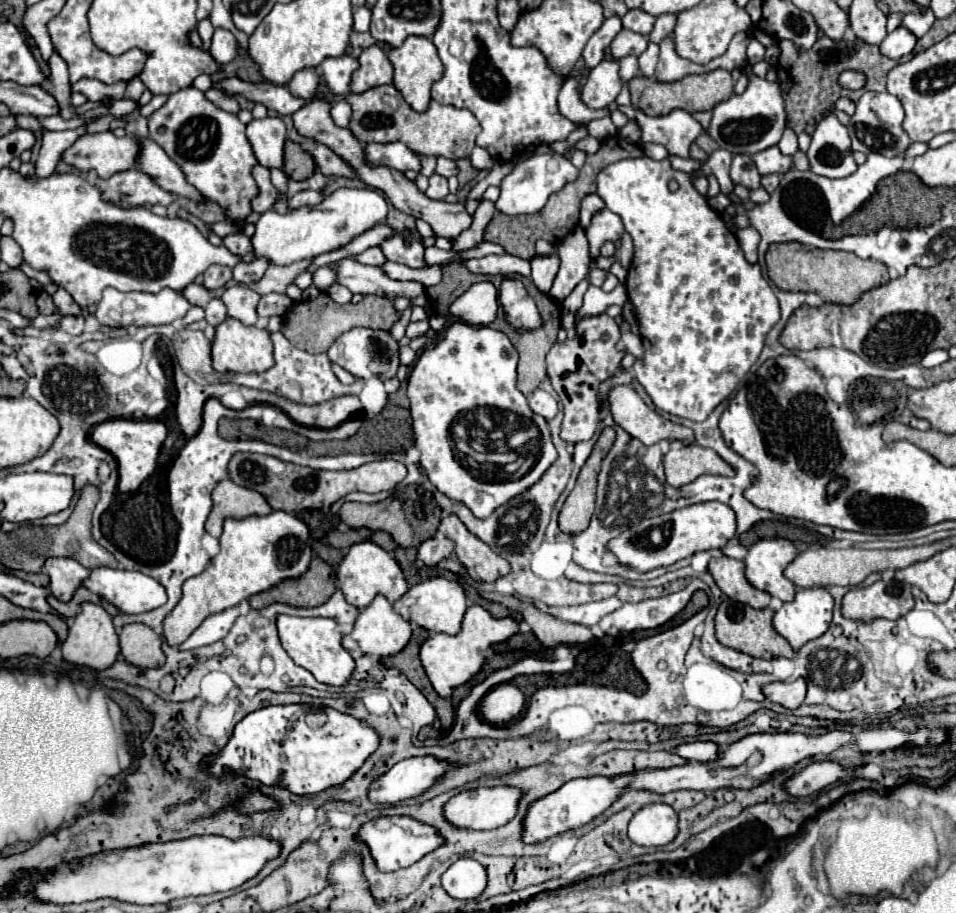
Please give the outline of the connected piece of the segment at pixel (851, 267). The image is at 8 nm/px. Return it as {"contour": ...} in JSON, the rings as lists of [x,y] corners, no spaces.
{"contour":[[[800,242],[772,244],[766,252],[766,266],[768,266],[770,280],[780,290],[816,292],[824,302],[834,302],[834,304],[852,304],[866,290],[882,286],[890,280],[888,270],[882,262],[862,260],[856,254],[842,252],[842,250],[808,248]]]}

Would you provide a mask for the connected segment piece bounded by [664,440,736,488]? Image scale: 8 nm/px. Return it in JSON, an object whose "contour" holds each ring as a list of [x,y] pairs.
{"contour":[[[674,440],[670,444],[670,452],[664,456],[664,468],[666,468],[666,482],[674,488],[694,482],[698,476],[704,474],[718,474],[718,476],[736,474],[736,470],[728,462],[724,462],[714,450],[696,444],[686,446],[680,440]]]}

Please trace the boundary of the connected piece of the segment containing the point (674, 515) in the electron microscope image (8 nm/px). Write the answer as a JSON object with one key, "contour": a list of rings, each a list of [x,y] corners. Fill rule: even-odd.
{"contour":[[[702,502],[692,504],[682,510],[674,510],[664,516],[648,518],[632,526],[614,538],[608,548],[614,552],[618,562],[634,566],[640,572],[648,572],[656,566],[670,566],[676,560],[688,558],[700,550],[724,548],[728,540],[736,536],[736,512],[722,502]]]}

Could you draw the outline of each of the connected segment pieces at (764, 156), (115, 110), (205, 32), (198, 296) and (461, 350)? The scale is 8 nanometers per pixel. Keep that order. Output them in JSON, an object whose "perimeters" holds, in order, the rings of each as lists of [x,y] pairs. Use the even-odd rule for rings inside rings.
{"perimeters":[[[[772,146],[768,150],[754,154],[752,160],[754,160],[754,164],[756,164],[756,168],[762,176],[766,176],[766,174],[786,174],[792,168],[792,158],[780,154],[778,146]]],[[[116,100],[116,102],[108,108],[108,112],[110,112],[114,118],[120,118],[120,116],[130,114],[132,108],[134,108],[134,104],[132,104],[130,100]]],[[[203,19],[199,21],[197,24],[197,31],[203,43],[202,48],[204,48],[204,50],[208,50],[211,44],[211,39],[215,31],[210,20]]],[[[190,284],[190,286],[186,286],[182,294],[184,294],[184,298],[188,298],[190,306],[206,308],[208,302],[210,302],[210,294],[208,294],[208,290],[206,290],[204,286],[200,286],[200,284]]],[[[456,322],[434,348],[422,352],[408,378],[412,428],[416,436],[414,444],[420,450],[420,466],[436,490],[446,494],[450,500],[466,504],[476,518],[488,518],[498,506],[534,486],[558,458],[546,420],[530,410],[526,396],[516,388],[516,364],[518,352],[506,334],[490,326]],[[480,406],[492,410],[490,418],[504,432],[504,440],[486,442],[484,438],[458,442],[460,430],[470,430],[470,414],[466,412]],[[462,414],[464,426],[452,430],[454,422]],[[512,436],[524,436],[524,440],[516,448],[510,448],[506,446],[506,440]],[[486,446],[492,446],[492,450],[506,448],[516,452],[518,460],[498,468],[484,468]],[[456,448],[460,454],[456,454]]]]}

